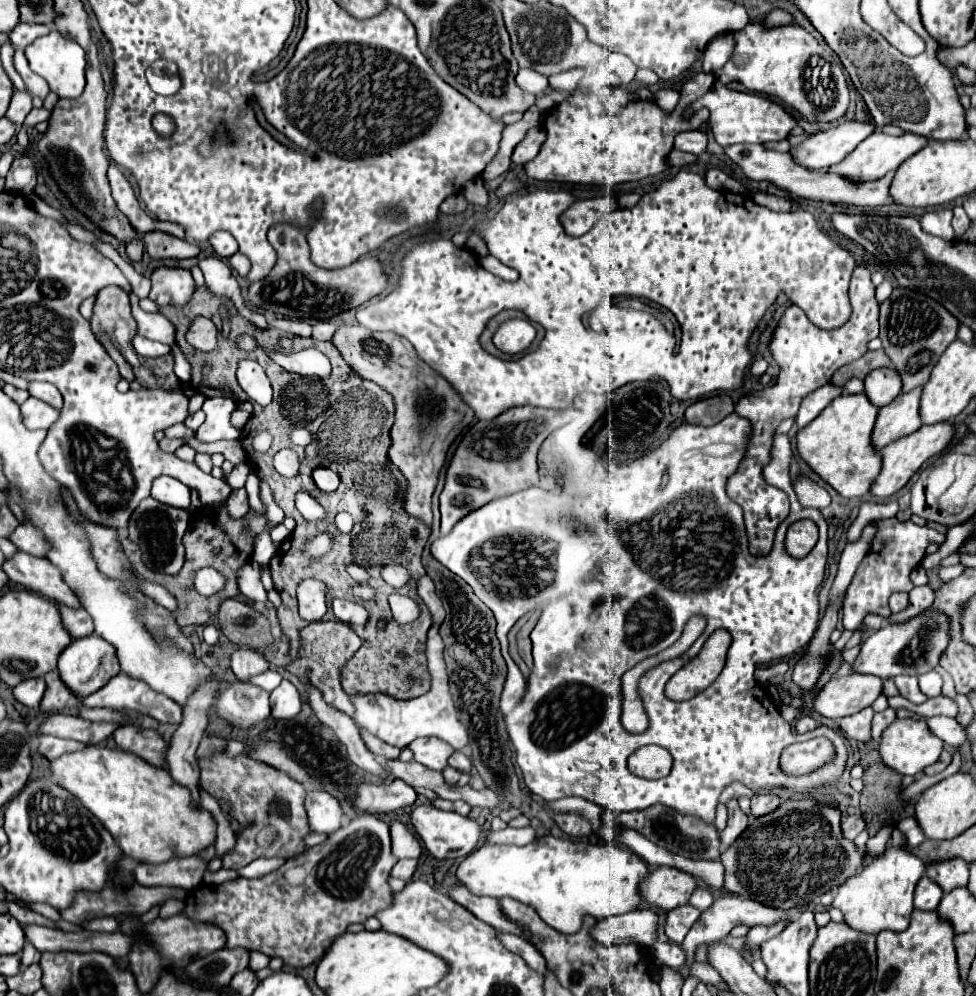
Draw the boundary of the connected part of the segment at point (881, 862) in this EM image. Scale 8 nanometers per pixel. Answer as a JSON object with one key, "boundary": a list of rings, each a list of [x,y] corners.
{"boundary":[[[893,829],[891,843],[885,853],[875,857],[867,867],[861,869],[861,873],[853,875],[839,887],[833,899],[833,907],[841,909],[845,923],[857,931],[875,935],[883,929],[905,931],[909,927],[909,917],[913,911],[913,891],[923,873],[925,863],[907,849],[905,835],[899,829]]]}

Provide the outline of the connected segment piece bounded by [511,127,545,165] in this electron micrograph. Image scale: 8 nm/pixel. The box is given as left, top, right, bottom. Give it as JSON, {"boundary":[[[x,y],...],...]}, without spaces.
{"boundary":[[[541,127],[529,129],[527,135],[525,135],[525,139],[513,151],[513,157],[511,157],[513,163],[515,165],[525,165],[531,159],[535,159],[537,153],[539,153],[539,149],[541,149],[541,145],[543,145],[543,141],[545,141],[545,131]]]}

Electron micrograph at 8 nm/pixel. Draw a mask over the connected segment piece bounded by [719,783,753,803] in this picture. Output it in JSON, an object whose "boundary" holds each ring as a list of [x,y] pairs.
{"boundary":[[[733,783],[731,787],[727,787],[725,791],[723,791],[723,795],[721,795],[721,803],[727,803],[727,799],[739,799],[739,797],[753,797],[753,793],[747,789],[747,787],[743,787],[741,783]]]}

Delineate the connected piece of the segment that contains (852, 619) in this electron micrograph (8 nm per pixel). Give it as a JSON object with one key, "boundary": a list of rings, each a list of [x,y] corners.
{"boundary":[[[897,517],[891,519],[877,519],[877,533],[871,541],[871,547],[865,555],[865,559],[861,561],[847,593],[843,599],[843,627],[855,631],[859,627],[859,623],[863,621],[863,617],[867,615],[879,615],[889,619],[891,617],[891,609],[887,605],[887,599],[891,593],[897,591],[911,591],[913,583],[909,579],[911,571],[917,569],[917,565],[921,563],[921,559],[925,557],[925,549],[931,541],[943,541],[945,537],[927,527],[927,525],[917,525],[911,519],[909,521],[899,521]]]}

